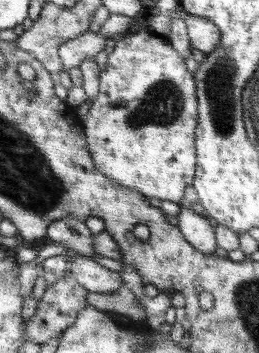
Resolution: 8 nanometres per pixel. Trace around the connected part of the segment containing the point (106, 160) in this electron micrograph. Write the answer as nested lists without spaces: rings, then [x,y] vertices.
[[[137,32],[136,34],[119,36],[113,52],[108,55],[105,71],[100,72],[100,84],[97,97],[89,101],[89,104],[89,112],[84,116],[84,120],[81,120],[81,124],[84,127],[83,133],[86,135],[93,165],[95,165],[98,171],[114,182],[142,193],[147,199],[156,197],[160,200],[167,199],[167,201],[174,201],[180,204],[185,189],[193,183],[194,173],[197,169],[195,130],[198,124],[198,99],[196,96],[194,75],[187,70],[184,58],[171,47],[170,43],[165,43],[165,41],[157,39],[157,37],[151,37],[150,33]]]

